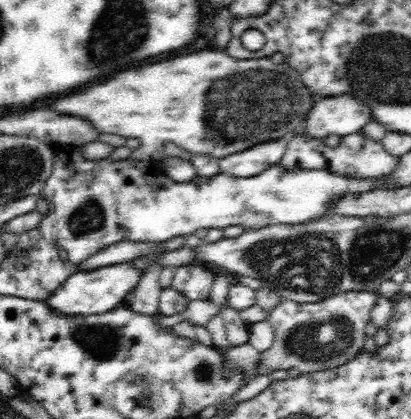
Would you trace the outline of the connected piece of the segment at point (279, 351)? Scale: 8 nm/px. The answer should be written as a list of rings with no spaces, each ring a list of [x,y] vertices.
[[[339,292],[334,296],[313,303],[297,303],[292,300],[284,299],[274,310],[270,310],[268,322],[274,327],[274,344],[268,350],[260,353],[258,364],[252,372],[244,374],[244,385],[258,376],[268,376],[277,370],[288,370],[296,367],[301,372],[317,372],[336,366],[342,366],[350,357],[353,357],[362,348],[364,337],[364,324],[370,320],[372,308],[378,300],[383,298],[377,292]]]

